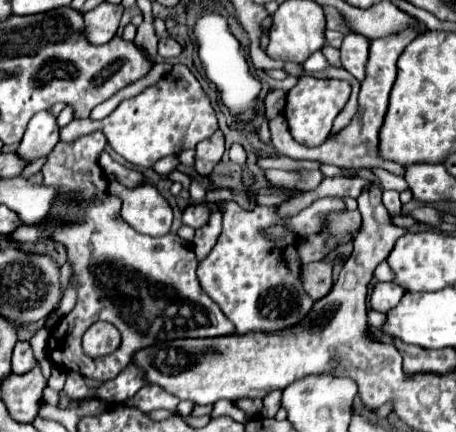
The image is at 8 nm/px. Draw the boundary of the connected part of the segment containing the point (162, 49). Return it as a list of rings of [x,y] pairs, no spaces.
[[[163,37],[159,39],[159,55],[163,59],[169,59],[169,57],[179,57],[181,53],[181,45],[173,39],[173,37]]]

